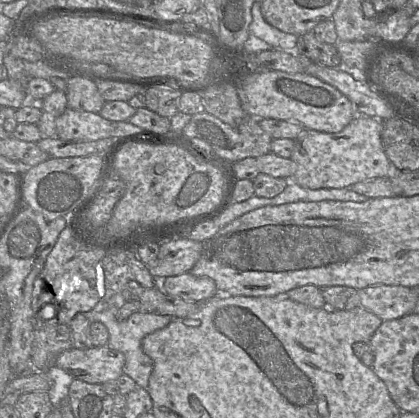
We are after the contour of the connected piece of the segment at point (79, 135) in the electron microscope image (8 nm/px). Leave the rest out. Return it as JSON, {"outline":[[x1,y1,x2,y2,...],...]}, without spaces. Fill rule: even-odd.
{"outline":[[68,108,56,119,56,136,68,141,93,141,111,137,112,122,99,113]]}

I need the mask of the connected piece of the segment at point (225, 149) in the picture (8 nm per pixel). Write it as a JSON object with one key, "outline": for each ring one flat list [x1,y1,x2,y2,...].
{"outline":[[205,111,194,114,184,127,182,136,205,151,217,154,234,165,244,158,257,158,271,152,272,137,261,128,256,117,247,113,237,126,231,126]]}

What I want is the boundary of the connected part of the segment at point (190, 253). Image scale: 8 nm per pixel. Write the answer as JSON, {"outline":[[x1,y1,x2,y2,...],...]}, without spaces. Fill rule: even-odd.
{"outline":[[186,237,160,242,154,265,146,265,153,277,169,277,190,272,202,254,202,243]]}

